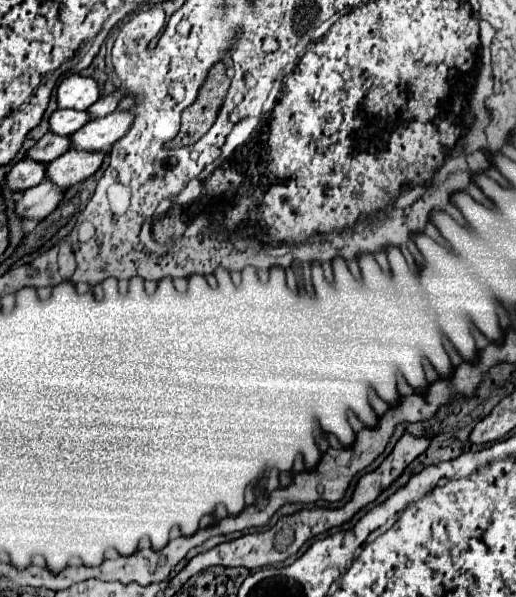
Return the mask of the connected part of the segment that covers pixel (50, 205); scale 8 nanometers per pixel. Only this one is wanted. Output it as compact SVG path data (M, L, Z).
M42 180L38 186L32 186L24 192L24 196L16 204L16 214L22 218L42 220L56 210L62 198L64 198L64 188L54 186L54 182L50 180Z

